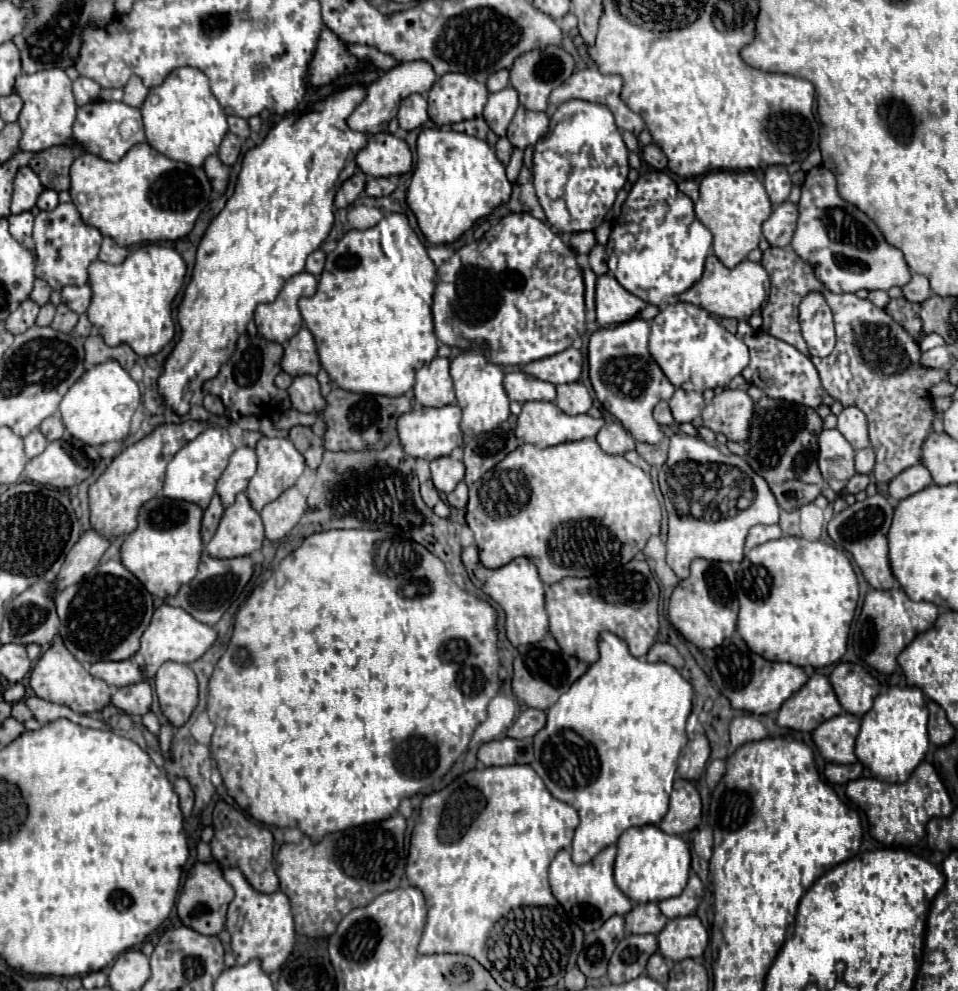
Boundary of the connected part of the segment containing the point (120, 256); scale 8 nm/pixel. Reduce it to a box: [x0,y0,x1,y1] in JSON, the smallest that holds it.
[98,237,128,263]

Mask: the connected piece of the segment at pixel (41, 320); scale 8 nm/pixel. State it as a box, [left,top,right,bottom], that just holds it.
[36,303,56,325]

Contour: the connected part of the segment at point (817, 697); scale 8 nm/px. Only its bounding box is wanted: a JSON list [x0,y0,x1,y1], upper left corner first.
[776,675,842,731]

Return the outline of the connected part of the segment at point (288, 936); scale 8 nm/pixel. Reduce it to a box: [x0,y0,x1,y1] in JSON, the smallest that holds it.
[224,869,296,973]

